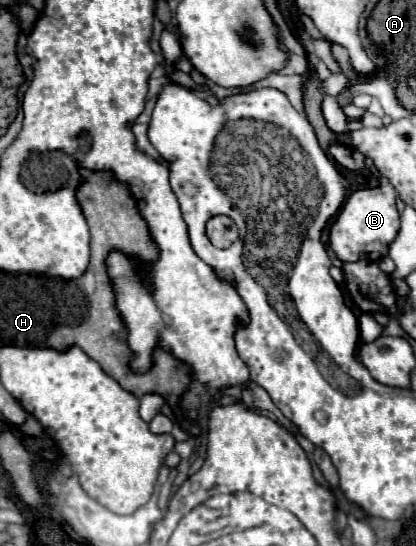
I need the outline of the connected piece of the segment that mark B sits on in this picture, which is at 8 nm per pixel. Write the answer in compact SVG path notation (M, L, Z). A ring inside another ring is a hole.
M330 144L328 152L340 166L354 168L354 170L374 178L374 182L370 186L358 188L348 196L346 204L342 206L342 210L338 212L336 220L330 226L330 246L336 254L336 258L342 262L358 262L358 260L376 262L388 254L390 244L394 242L394 238L400 230L400 216L396 210L396 190L388 182L388 178L384 178L376 172L370 172L366 168L362 154L354 152L342 144Z

